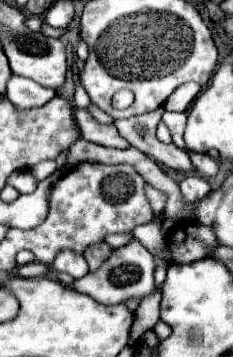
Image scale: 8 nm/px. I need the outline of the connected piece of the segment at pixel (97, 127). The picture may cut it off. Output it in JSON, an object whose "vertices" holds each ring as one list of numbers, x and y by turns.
{"vertices":[[76,109,74,119,76,119,78,127,80,127,82,139,98,143,98,145,104,145,104,147,116,147,116,149,130,147,130,143,120,137,120,133,116,131,114,125,98,123,86,109]]}

